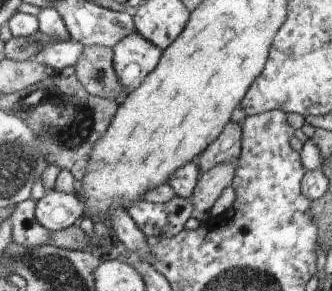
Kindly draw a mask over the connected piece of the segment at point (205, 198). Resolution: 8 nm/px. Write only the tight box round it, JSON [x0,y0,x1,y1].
[191,157,241,213]

